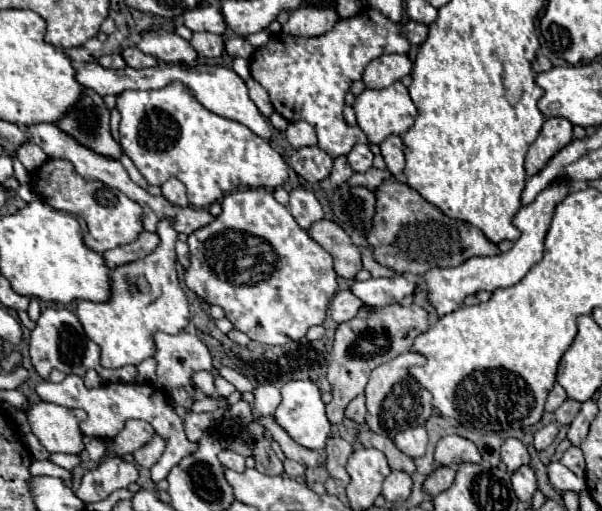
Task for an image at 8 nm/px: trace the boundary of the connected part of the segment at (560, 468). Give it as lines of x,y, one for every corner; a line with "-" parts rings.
552,461
548,465
548,481
556,491
584,491
586,489
586,481
574,475
560,461

